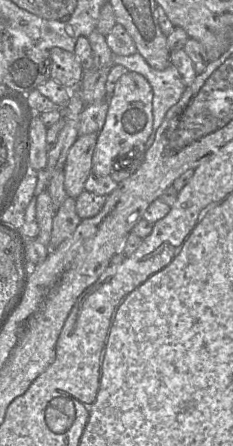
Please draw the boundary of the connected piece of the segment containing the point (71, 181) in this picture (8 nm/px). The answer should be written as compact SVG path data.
M98 134L78 136L68 151L64 164L64 188L67 196L76 199L84 191L85 182L92 172L93 153Z

